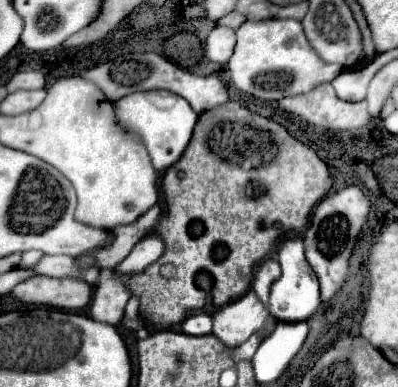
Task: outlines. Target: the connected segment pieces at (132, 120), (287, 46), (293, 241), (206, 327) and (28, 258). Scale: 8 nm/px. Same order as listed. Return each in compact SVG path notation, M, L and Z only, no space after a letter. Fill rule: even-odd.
M152 90L152 92L134 92L130 96L124 96L122 100L114 102L114 110L118 116L118 122L134 132L138 132L150 152L152 164L158 172L166 172L170 166L174 166L182 152L186 150L192 134L194 134L194 126L198 122L198 114L190 108L190 104L186 100L182 100L182 96L174 94L174 92L166 92L166 90Z
M256 20L244 22L236 30L238 42L236 50L228 62L232 72L232 82L238 90L252 94L260 100L280 100L286 96L296 96L302 92L310 92L310 88L326 82L334 76L324 76L324 70L318 68L318 82L314 80L314 52L308 54L308 62L304 66L304 30L298 20Z
M292 236L280 242L278 262L282 266L282 276L278 278L278 282L272 284L272 290L270 290L270 314L284 322L308 320L320 308L322 300L320 300L318 278L314 276L314 270L310 268L310 264L306 264L300 236Z
M194 314L182 322L182 332L192 336L202 336L212 332L212 318L208 314Z
M28 250L28 252L22 254L20 268L32 268L32 266L36 266L36 264L40 262L40 258L42 258L42 252L38 252L38 250Z

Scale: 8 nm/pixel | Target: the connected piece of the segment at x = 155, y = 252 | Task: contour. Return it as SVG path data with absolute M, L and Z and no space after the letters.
M146 234L142 240L134 244L132 252L116 268L120 274L130 276L154 264L162 254L164 254L164 238L158 234Z

